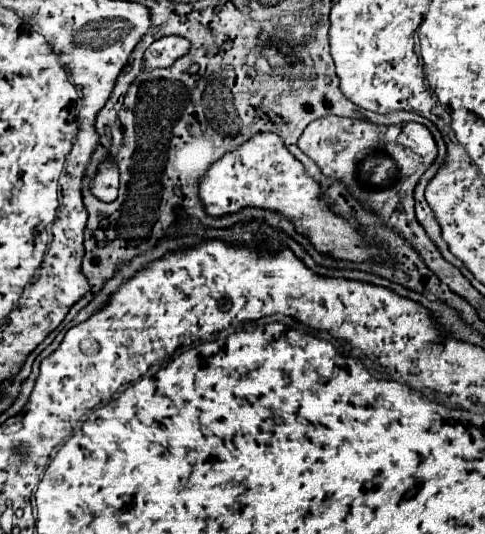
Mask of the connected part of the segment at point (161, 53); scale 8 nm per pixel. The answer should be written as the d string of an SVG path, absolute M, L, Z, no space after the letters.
M167 36L155 40L143 54L143 70L157 70L171 66L179 56L189 50L189 42L181 36Z

